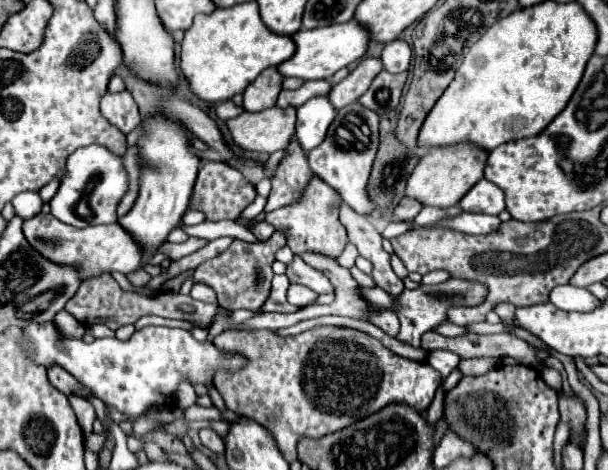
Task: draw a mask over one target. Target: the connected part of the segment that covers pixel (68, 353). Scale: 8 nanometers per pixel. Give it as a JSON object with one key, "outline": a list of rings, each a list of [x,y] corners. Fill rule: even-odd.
{"outline":[[[50,321],[44,325],[28,325],[24,329],[22,347],[34,353],[36,363],[46,367],[52,363],[62,365],[106,405],[130,417],[142,415],[152,407],[172,405],[172,395],[182,381],[206,385],[214,381],[214,375],[220,369],[234,373],[250,363],[242,353],[224,351],[212,341],[196,341],[186,329],[158,325],[134,331],[128,341],[106,337],[94,339],[94,343],[84,343],[82,339],[62,339]]]}

